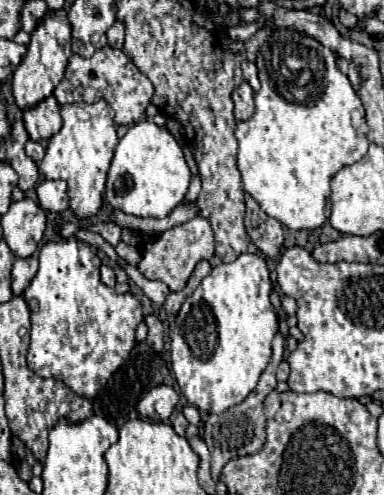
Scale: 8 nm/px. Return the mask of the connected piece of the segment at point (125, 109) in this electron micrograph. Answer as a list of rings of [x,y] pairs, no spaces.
[[[105,46],[97,50],[91,58],[81,58],[73,54],[69,58],[63,80],[53,90],[53,96],[57,98],[61,106],[73,104],[73,102],[93,104],[97,100],[105,100],[115,110],[115,124],[129,126],[129,124],[135,124],[145,114],[145,108],[151,104],[153,84],[143,72],[139,72],[139,68],[121,50],[113,50]]]

